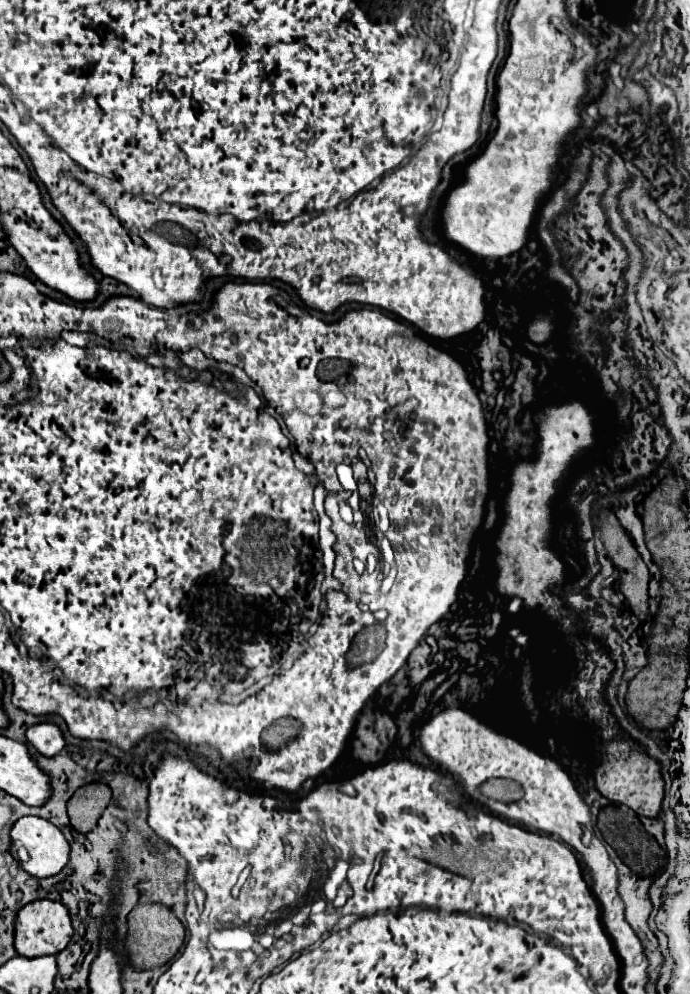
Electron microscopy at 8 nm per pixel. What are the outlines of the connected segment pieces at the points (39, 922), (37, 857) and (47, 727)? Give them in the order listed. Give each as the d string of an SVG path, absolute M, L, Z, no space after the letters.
M34 900L26 904L14 922L14 948L16 954L34 958L34 956L46 956L46 954L58 954L66 948L68 940L72 936L72 924L70 916L64 904L54 900Z
M22 816L10 828L12 846L22 846L28 850L30 860L22 868L36 878L48 878L58 874L70 854L70 846L62 832L44 818Z
M36 724L26 730L26 740L42 754L42 756L56 756L64 750L64 738L58 726L54 724Z

